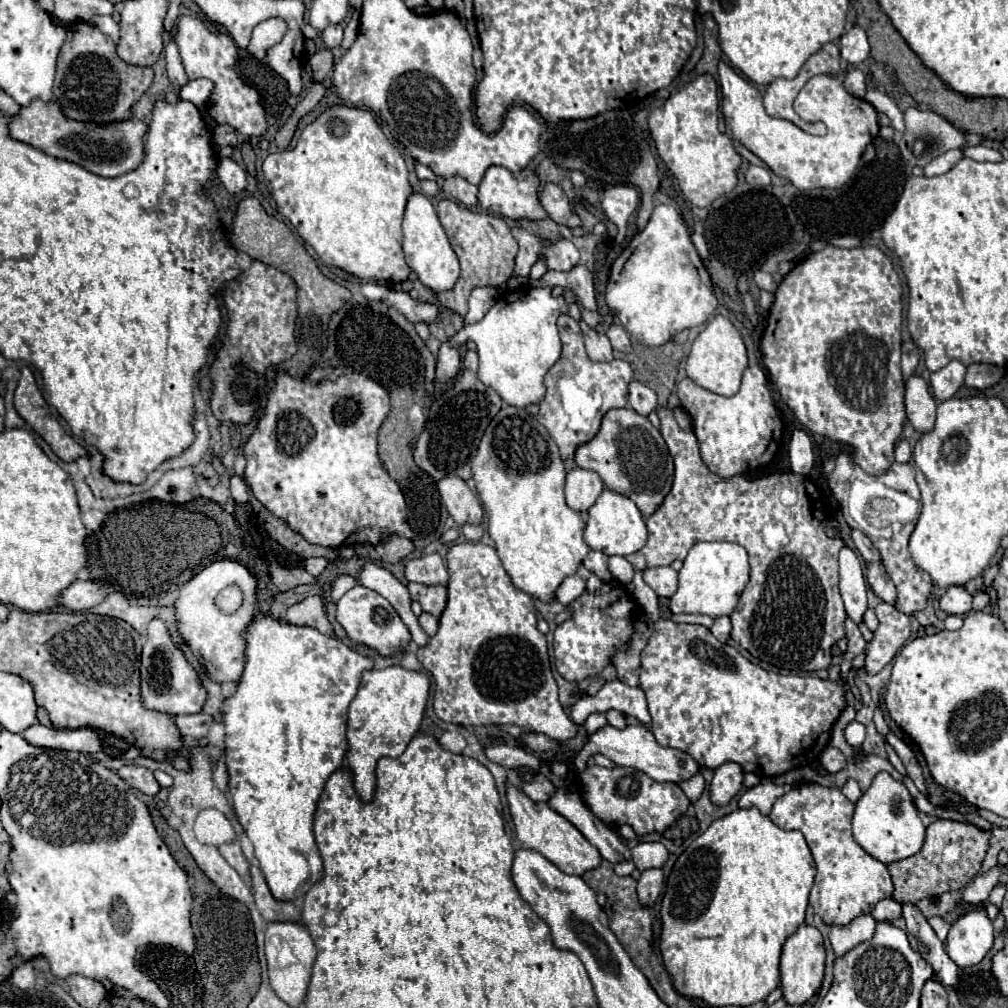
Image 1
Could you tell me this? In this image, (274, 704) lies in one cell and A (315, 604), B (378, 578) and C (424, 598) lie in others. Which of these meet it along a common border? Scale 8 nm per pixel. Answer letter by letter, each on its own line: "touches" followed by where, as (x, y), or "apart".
A: touches (309, 626)
B: apart
C: apart

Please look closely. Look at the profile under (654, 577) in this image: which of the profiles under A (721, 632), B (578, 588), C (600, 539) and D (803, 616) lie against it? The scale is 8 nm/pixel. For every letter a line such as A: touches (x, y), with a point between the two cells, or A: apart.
A: apart
B: apart
C: apart
D: touches (656, 565)

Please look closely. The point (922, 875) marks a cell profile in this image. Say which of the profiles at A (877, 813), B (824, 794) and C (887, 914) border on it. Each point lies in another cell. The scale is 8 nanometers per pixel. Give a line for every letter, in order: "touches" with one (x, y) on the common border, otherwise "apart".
A: touches (912, 854)
B: touches (891, 880)
C: touches (896, 900)

